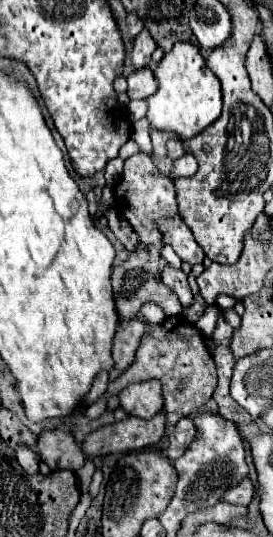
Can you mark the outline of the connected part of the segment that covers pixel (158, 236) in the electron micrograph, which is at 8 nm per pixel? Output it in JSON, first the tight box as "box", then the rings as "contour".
{"box":[111,154,205,322],"contour":[[[135,154],[125,160],[125,178],[121,178],[121,182],[115,186],[115,206],[123,212],[123,216],[129,220],[129,224],[133,226],[133,230],[139,234],[141,240],[139,248],[129,254],[127,262],[115,266],[111,276],[115,306],[121,316],[121,322],[137,316],[141,304],[147,300],[157,302],[167,316],[179,316],[181,303],[177,295],[157,279],[159,276],[157,260],[161,258],[159,250],[163,244],[171,244],[173,250],[179,254],[179,258],[189,264],[201,264],[205,252],[195,242],[189,226],[177,214],[173,180],[161,174],[147,154]]]}

